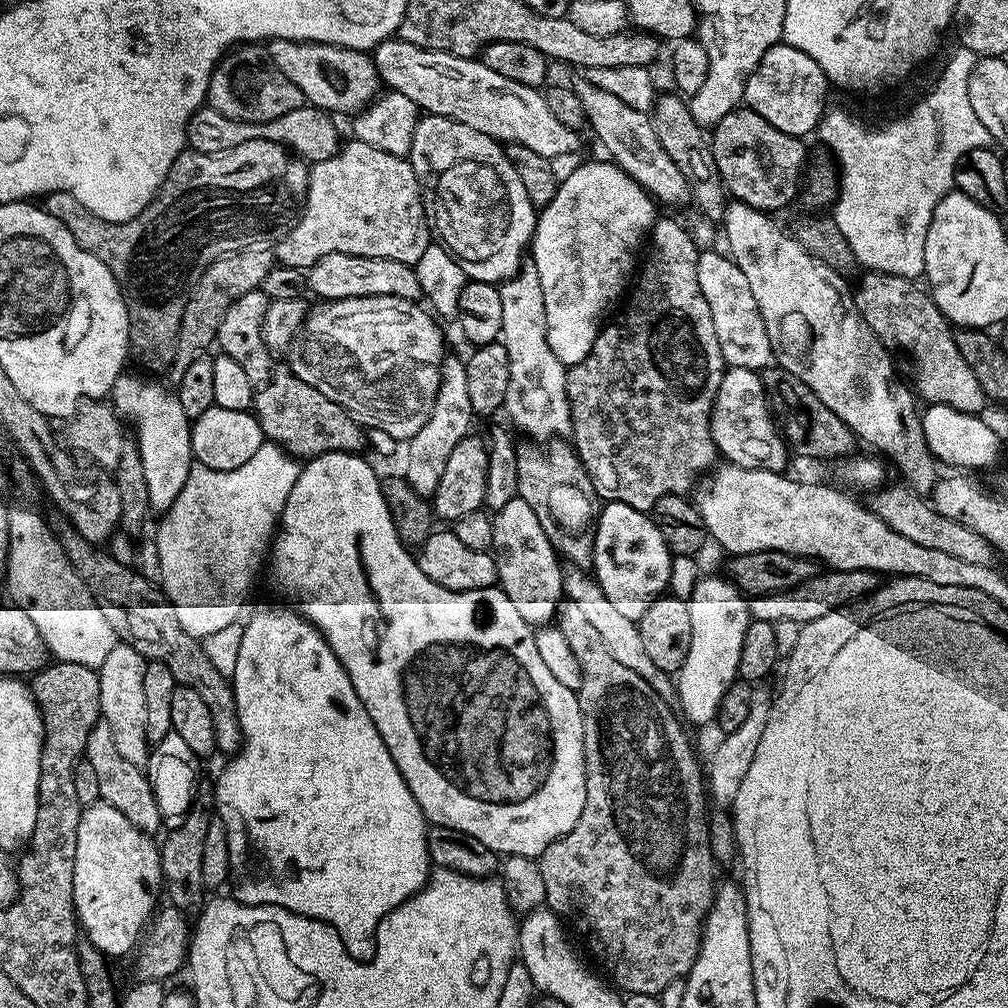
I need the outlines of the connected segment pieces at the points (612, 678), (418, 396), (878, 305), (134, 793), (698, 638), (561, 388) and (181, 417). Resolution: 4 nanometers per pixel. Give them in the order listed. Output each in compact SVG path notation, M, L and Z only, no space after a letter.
M567 598L561 599L560 606L556 610L554 617L554 627L562 634L562 638L566 638L567 645L570 646L570 651L574 653L574 658L578 658L578 666L582 670L582 682L579 689L576 692L576 697L580 703L580 713L582 714L582 730L584 731L584 769L586 770L586 806L582 806L582 814L578 814L578 818L574 822L574 830L570 830L570 834L566 834L562 838L558 838L550 846L546 846L544 853L538 857L539 869L542 874L543 885L545 886L545 898L544 904L551 908L565 925L573 933L577 932L578 935L584 939L584 944L597 956L598 959L604 963L606 971L612 975L611 983L615 985L621 993L624 994L646 994L647 996L659 997L662 990L666 990L666 986L670 986L670 982L675 980L684 980L688 975L688 971L692 969L692 963L694 958L698 954L700 949L700 929L704 923L704 917L708 914L708 907L712 905L712 893L714 891L714 879L712 880L712 868L714 869L714 861L712 859L712 849L708 846L708 824L706 823L706 816L704 820L704 800L706 804L706 784L702 779L702 764L696 761L696 756L692 753L692 748L688 745L688 740L684 737L684 732L680 729L682 720L675 711L674 713L668 709L669 701L665 697L660 696L650 686L650 682L646 682L646 678L642 678L638 674L634 674L634 670L630 670L630 666L622 666L622 662L618 662L612 655L606 651L606 645L602 643L602 638L598 635L598 630L594 630L593 624L588 620L587 616L584 616L582 606L578 606L576 600L569 600Z
M396 296L350 297L317 304L318 306L313 312L311 309L305 315L303 324L300 325L292 343L286 349L286 355L288 355L286 367L288 371L292 375L297 376L302 382L314 386L314 390L326 394L326 398L330 398L330 402L342 406L342 410L346 410L350 414L350 418L354 418L356 423L365 429L386 430L386 434L390 434L390 438L394 438L397 442L411 440L414 434L418 434L418 430L422 430L422 426L426 426L426 418L430 418L432 407L436 401L436 395L440 389L441 364L445 359L446 353L444 353L444 336L440 333L439 326L432 321L428 313L423 312L419 308L419 303L411 300L403 300Z
M871 270L863 274L865 276L861 278L860 285L854 288L858 314L866 326L872 328L877 340L888 346L900 343L908 351L912 368L916 371L917 384L914 388L919 399L945 404L963 412L983 413L986 397L982 386L978 386L978 378L974 378L970 366L966 366L962 354L958 354L958 346L952 337L953 327L940 313L931 295L923 287L920 289L915 279L907 276Z
M101 718L94 730L90 730L90 738L86 738L84 756L90 762L90 766L94 766L101 801L118 810L141 832L156 834L162 817L158 810L158 802L154 802L154 794L150 790L145 769L134 762L126 762L126 758L118 754L118 746L114 743L114 730L110 730L104 719Z
M705 575L694 586L694 594L687 602L690 648L686 650L682 666L674 674L674 696L680 699L679 711L687 723L689 720L692 724L708 724L719 717L726 690L737 683L742 641L750 623L750 600L731 579Z
M531 262L520 265L520 271L499 285L502 294L502 343L510 354L510 387L506 389L504 408L508 416L525 432L525 437L547 442L553 438L564 438L572 430L572 411L568 401L566 382L568 368L553 356L546 326L546 301L542 298L542 278L538 278L538 270Z
M116 380L110 400L127 423L128 420L132 424L136 423L134 439L142 454L142 466L146 466L148 507L153 513L156 511L156 514L163 514L172 505L174 498L178 498L194 463L190 446L192 425L175 395L168 393L167 396L152 380Z

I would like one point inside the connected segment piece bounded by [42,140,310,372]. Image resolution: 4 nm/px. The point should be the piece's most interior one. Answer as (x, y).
(211, 203)

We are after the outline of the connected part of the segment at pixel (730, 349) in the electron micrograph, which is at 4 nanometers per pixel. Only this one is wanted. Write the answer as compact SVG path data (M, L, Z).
M704 251L697 255L696 269L702 298L706 298L710 318L714 318L714 334L718 334L718 346L725 365L755 372L768 368L774 360L770 334L766 334L766 322L762 322L762 314L758 310L758 302L754 302L750 282L746 282L746 274L742 274L742 270L738 270L736 263L727 255L711 256Z

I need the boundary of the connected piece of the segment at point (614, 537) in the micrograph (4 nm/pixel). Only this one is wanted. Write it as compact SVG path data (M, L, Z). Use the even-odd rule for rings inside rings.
M607 501L599 509L594 531L596 537L592 547L592 562L590 565L594 579L599 584L602 594L606 598L610 598L610 603L625 618L639 622L642 614L650 606L650 602L654 602L659 596L668 592L673 552L668 548L667 540L663 537L663 532L657 526L653 517L649 513L634 510L634 506L626 506L626 502Z

